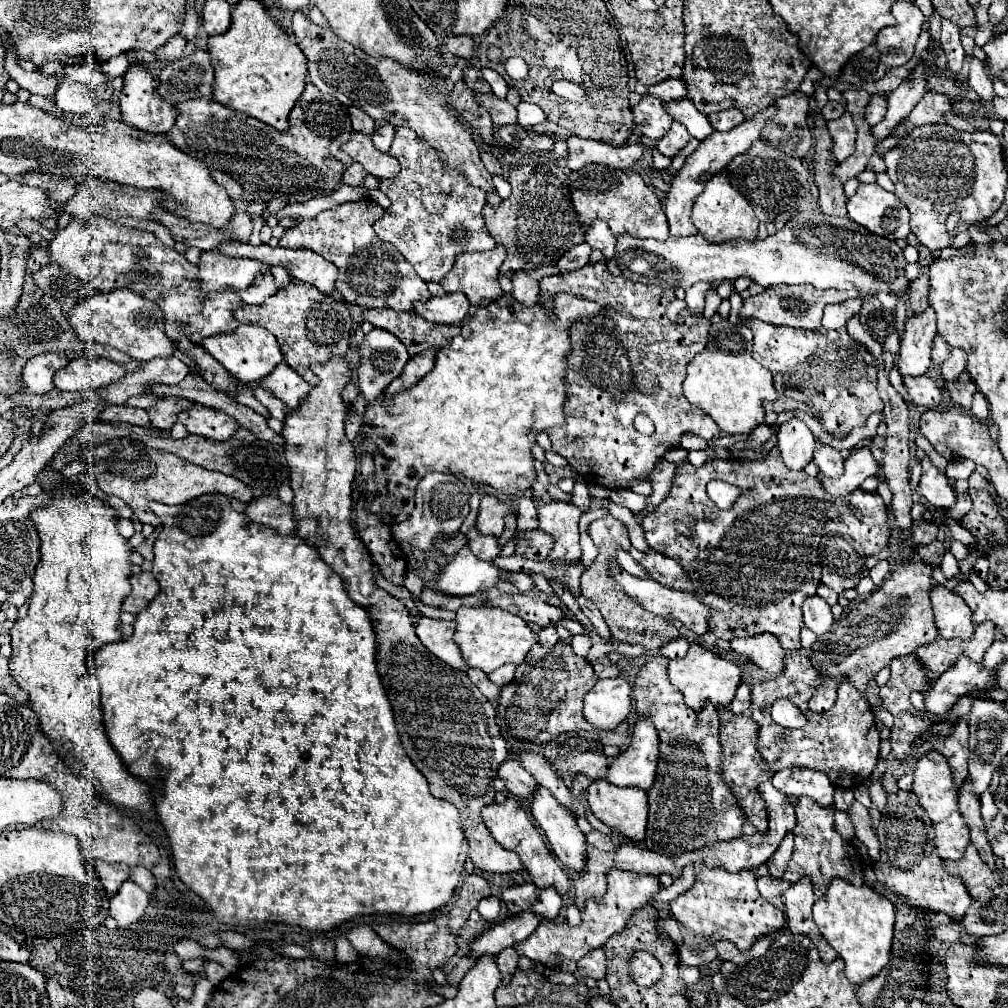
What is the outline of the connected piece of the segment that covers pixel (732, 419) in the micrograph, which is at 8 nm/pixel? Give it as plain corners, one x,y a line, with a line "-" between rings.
714,321
706,349
694,357
684,381
686,399
710,415
728,435
750,435
764,423
764,401
778,397
772,373
752,359
752,331
742,323

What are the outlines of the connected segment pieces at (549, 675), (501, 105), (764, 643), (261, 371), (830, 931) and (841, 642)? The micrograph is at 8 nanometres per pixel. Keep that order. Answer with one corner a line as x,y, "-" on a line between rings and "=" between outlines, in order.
558,641
550,649
536,643
530,649
526,661
516,667
516,679
510,685
504,685
500,689
500,697
496,699
496,703
498,703
496,723
500,725
502,737
522,741
522,743
534,743
534,745
542,747
564,731
592,729
590,725
586,725
586,721
582,721
582,701
584,701
584,695
594,687
596,681
598,681
598,677
594,675
592,665
586,659
578,657
566,641
=
494,93
478,95
476,101
490,111
494,127
502,127
502,125
508,125
508,123
516,125
516,109
508,101
500,101
=
770,633
746,639
732,639
730,649
738,655
744,655
748,661
752,661
770,675
782,673
782,657
786,655
786,651
778,645
778,639
=
240,325
234,333
206,337
202,341
202,347
242,383
250,383
250,381
270,375
274,367
282,361
282,353
280,353
280,345
276,343
276,337
256,325
=
832,879
828,891
814,903
814,921
828,945
844,959
844,975
858,987
866,979
878,975
890,959
894,935
894,905
874,889
854,887
844,879
=
906,561
902,567
896,567
890,577
878,587
870,597
866,597
858,607
854,607
844,619
836,623
830,641
820,637
808,655
814,669
824,677
812,699
808,701
810,711
826,711
837,699
832,682
850,681
862,695
866,693
866,683
876,677
882,667
888,667
892,659
914,653
916,647
932,643
938,637
934,629
934,613
930,605
930,587
932,587
932,569
934,565

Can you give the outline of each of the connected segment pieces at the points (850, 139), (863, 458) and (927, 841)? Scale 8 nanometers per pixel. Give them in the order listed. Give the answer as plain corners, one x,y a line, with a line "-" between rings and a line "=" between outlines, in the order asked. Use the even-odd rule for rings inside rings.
846,111
840,119
828,123
828,131
834,141
834,157
838,163
842,163
846,157
854,153
854,141
856,141
856,125
852,121
852,115
=
858,447
846,461
844,461
844,475
838,479
824,479
824,489
834,497
844,497
858,489
866,477
878,475
880,465
872,457
868,447
=
912,791
896,793
888,797
886,813
882,817
882,825
878,829
880,839
880,859
874,869
876,879
886,885
892,893
904,897
906,905
918,907
922,911
944,913
952,919
962,919
966,909
972,903
972,897
966,893
960,877
948,875
942,865
944,861
938,857
934,849
934,827
926,817
926,811
920,809
918,797

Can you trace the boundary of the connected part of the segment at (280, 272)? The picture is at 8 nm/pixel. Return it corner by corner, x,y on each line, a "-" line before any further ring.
273,266
271,268
271,272
274,276
274,280
275,280
275,283
276,283
278,289
285,287
286,285
288,285
291,282
291,277
290,277
288,271
286,271
286,269
284,269
283,267

